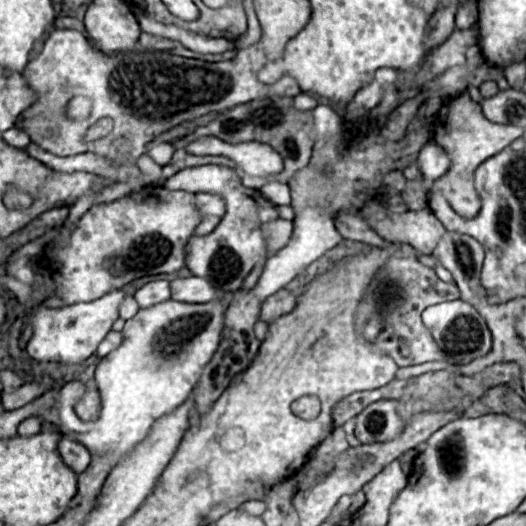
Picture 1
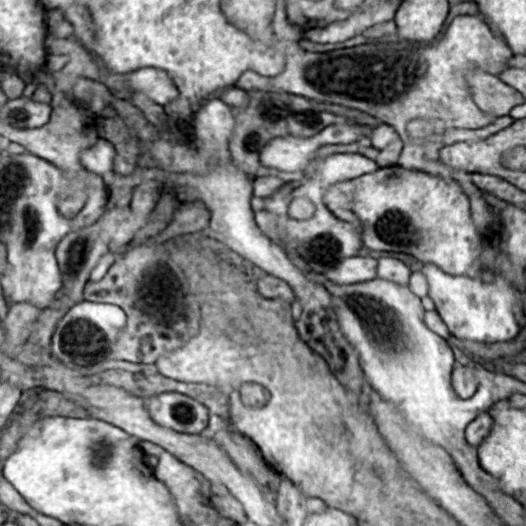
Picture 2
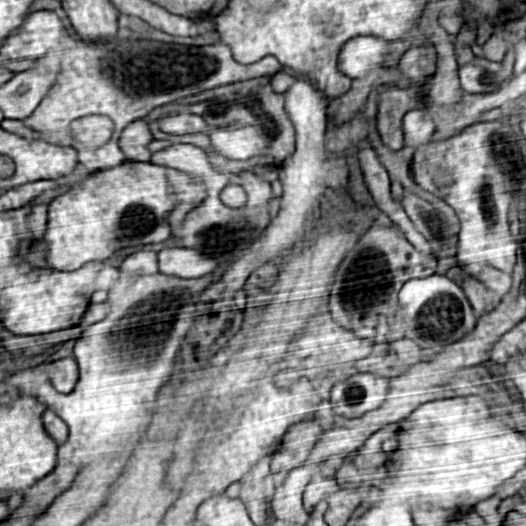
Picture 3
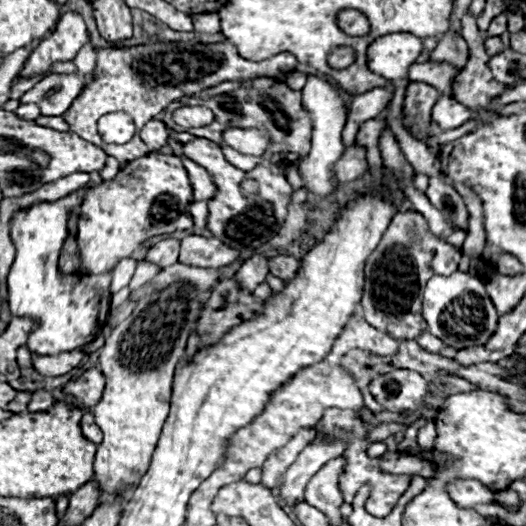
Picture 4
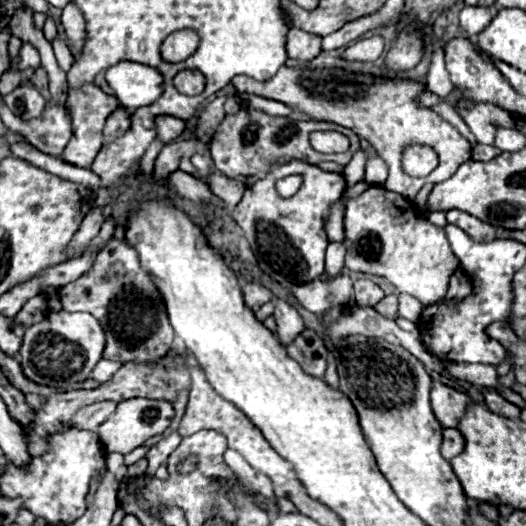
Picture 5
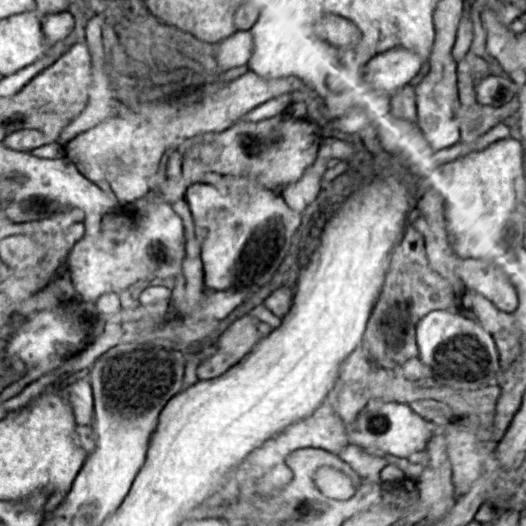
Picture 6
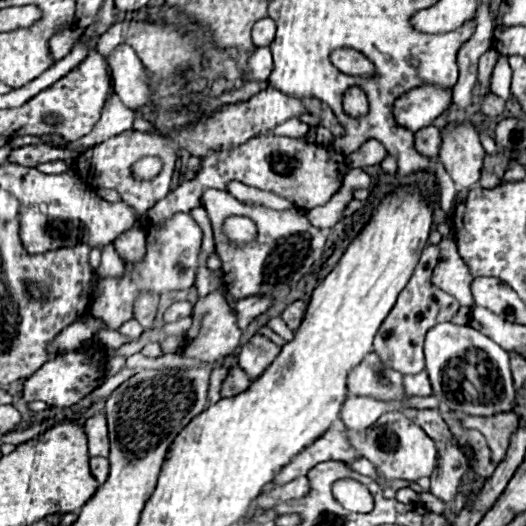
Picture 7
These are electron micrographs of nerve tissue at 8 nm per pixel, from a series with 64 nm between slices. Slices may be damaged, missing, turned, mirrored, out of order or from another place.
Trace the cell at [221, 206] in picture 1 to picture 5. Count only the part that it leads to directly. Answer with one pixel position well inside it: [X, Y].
[352, 173]

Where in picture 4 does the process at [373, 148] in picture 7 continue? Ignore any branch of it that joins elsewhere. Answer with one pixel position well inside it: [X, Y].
[371, 104]

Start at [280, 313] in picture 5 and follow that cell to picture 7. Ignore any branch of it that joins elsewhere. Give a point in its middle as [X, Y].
[256, 357]

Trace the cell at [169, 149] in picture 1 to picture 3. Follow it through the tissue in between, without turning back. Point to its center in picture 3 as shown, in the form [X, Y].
[138, 135]

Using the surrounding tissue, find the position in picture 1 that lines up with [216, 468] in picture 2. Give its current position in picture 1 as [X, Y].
[349, 478]

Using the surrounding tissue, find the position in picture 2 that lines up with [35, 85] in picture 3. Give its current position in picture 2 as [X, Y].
[477, 87]

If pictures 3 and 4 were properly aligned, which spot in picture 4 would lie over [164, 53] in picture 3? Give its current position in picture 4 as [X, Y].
[171, 50]

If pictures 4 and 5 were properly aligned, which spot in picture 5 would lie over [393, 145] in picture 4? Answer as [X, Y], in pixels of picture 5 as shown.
[137, 176]

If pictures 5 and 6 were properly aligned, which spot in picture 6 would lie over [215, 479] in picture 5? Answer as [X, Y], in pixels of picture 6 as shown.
[301, 501]

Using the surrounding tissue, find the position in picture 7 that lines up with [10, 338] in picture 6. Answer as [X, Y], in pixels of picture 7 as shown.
[31, 378]

